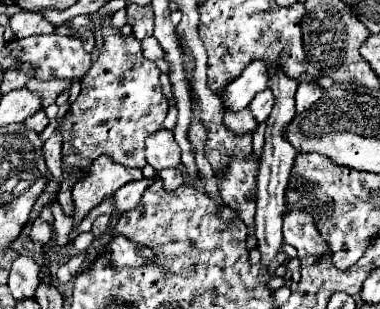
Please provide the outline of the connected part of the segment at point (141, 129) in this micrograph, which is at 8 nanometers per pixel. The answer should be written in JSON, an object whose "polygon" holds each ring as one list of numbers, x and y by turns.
{"polygon":[[110,17,102,21,102,35,104,35,104,49,98,61,82,77,80,95,56,125,56,133,62,137,62,171,66,175,76,173,78,181,82,181,88,175,92,161,98,159,100,155,106,155,114,163,120,163,124,167,142,169,146,165,144,141,162,129,162,123,168,115,168,99,162,95,160,87,160,69,156,67,156,63,148,61,142,55,140,41,134,35,122,37,120,29,110,27]]}

